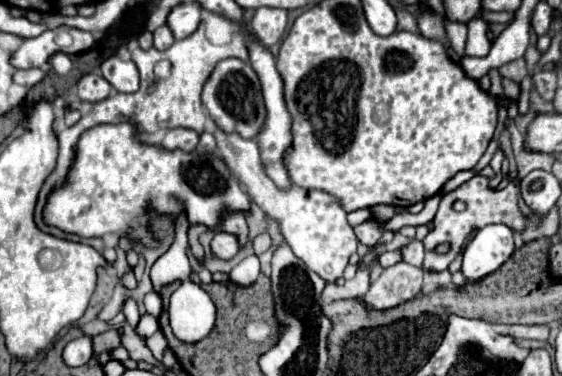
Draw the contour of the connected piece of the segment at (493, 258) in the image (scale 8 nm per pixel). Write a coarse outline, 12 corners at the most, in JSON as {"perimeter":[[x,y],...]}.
{"perimeter":[[506,224],[484,226],[464,252],[462,272],[476,282],[514,252]]}

